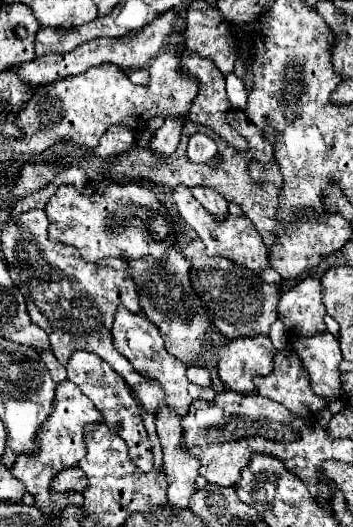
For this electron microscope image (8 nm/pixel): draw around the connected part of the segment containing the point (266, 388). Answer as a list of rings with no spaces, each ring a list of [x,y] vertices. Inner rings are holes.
[[[287,348],[275,354],[271,376],[255,376],[255,388],[259,396],[271,398],[291,410],[295,416],[313,416],[327,402],[311,392],[309,378],[297,358],[297,354]]]

